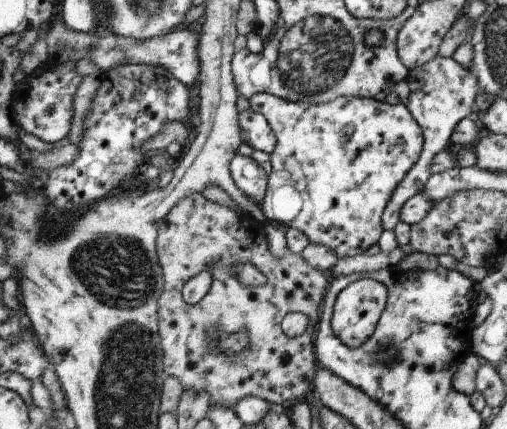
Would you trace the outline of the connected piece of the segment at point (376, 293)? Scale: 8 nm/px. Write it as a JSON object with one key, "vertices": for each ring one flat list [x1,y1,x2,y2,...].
{"vertices":[[363,278,349,283,335,297,331,318,331,332,337,336,347,348,357,348,369,343,369,337,375,330,375,324,381,316,386,303,386,288,375,280]]}

